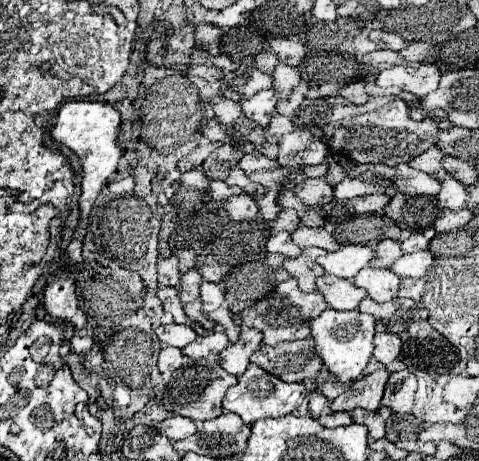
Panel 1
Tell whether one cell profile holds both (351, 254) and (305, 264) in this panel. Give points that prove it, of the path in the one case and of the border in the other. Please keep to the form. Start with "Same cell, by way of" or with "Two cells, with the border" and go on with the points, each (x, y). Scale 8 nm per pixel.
Two cells, with the border (324, 273), (324, 268), (320, 264), (317, 264), (316, 259), (318, 257), (321, 257), (322, 255), (325, 255), (326, 253)

